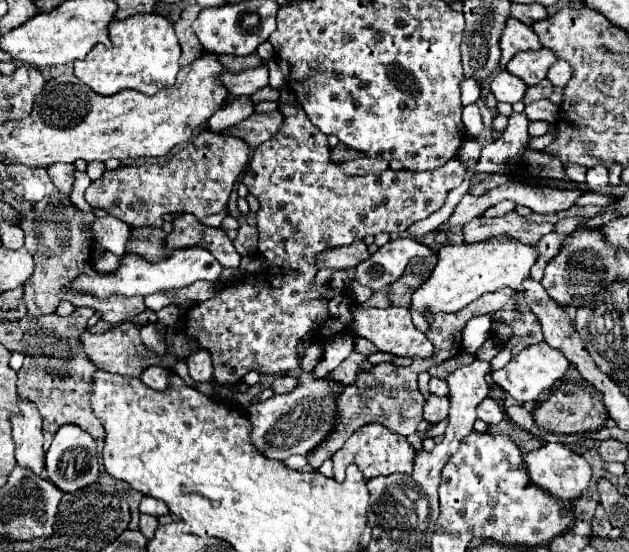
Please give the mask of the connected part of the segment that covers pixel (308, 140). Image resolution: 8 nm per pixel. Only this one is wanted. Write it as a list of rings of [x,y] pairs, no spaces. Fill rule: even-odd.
[[[279,106],[279,108],[281,108],[281,112],[283,112],[283,116],[285,116],[283,128],[277,132],[277,136],[273,136],[271,140],[267,140],[265,144],[261,144],[261,146],[255,148],[255,152],[253,152],[253,156],[251,156],[251,162],[249,162],[249,168],[247,168],[247,174],[245,174],[245,178],[243,178],[243,184],[249,188],[251,194],[257,196],[257,200],[259,200],[259,204],[261,204],[261,208],[259,208],[259,212],[257,212],[257,220],[259,220],[259,222],[257,222],[257,230],[259,230],[259,252],[257,252],[257,254],[261,254],[261,256],[265,256],[265,258],[269,260],[269,268],[267,268],[265,272],[261,272],[259,276],[239,278],[237,284],[225,286],[223,290],[219,290],[219,294],[217,294],[215,298],[205,300],[205,302],[199,302],[199,304],[195,304],[193,308],[189,308],[189,312],[187,312],[187,334],[193,336],[193,338],[199,342],[201,348],[207,348],[207,350],[211,352],[211,356],[213,356],[213,366],[215,366],[213,378],[219,380],[221,384],[225,384],[225,382],[239,382],[239,380],[243,380],[243,376],[245,376],[247,372],[251,372],[251,370],[257,370],[257,372],[261,372],[261,374],[279,374],[279,372],[295,370],[295,368],[299,366],[299,364],[297,364],[297,340],[301,340],[301,338],[307,334],[307,330],[311,330],[313,326],[317,326],[323,336],[331,336],[331,334],[345,332],[345,330],[351,330],[351,328],[353,328],[353,330],[357,332],[357,336],[371,340],[371,342],[377,346],[377,350],[389,352],[389,354],[395,354],[395,356],[409,356],[409,358],[427,358],[427,356],[431,356],[431,354],[433,354],[433,344],[427,340],[427,336],[425,336],[423,332],[419,332],[419,330],[413,326],[413,322],[411,322],[411,312],[409,312],[407,308],[395,308],[395,306],[391,306],[391,308],[385,308],[385,310],[379,310],[379,308],[359,310],[359,308],[351,302],[351,298],[349,298],[347,294],[341,296],[341,290],[331,290],[327,284],[323,284],[323,286],[313,286],[313,278],[315,278],[315,274],[317,274],[315,256],[317,256],[319,252],[327,250],[327,248],[337,248],[337,246],[351,244],[353,240],[361,240],[361,238],[365,238],[367,234],[373,234],[373,236],[379,234],[379,232],[397,234],[397,232],[401,230],[399,224],[407,224],[407,228],[409,228],[413,222],[427,218],[429,214],[433,214],[435,210],[439,210],[439,208],[443,206],[447,192],[453,190],[453,188],[457,188],[457,186],[463,182],[465,170],[463,170],[461,162],[455,158],[455,160],[451,160],[451,164],[445,164],[443,168],[427,170],[427,172],[385,170],[385,172],[381,172],[381,174],[365,174],[365,176],[353,176],[353,178],[351,178],[351,176],[343,174],[335,162],[331,162],[331,158],[329,158],[331,148],[329,148],[329,144],[327,144],[327,136],[307,118],[307,114],[305,114],[303,110],[297,110],[297,108],[293,108],[293,106]]]

